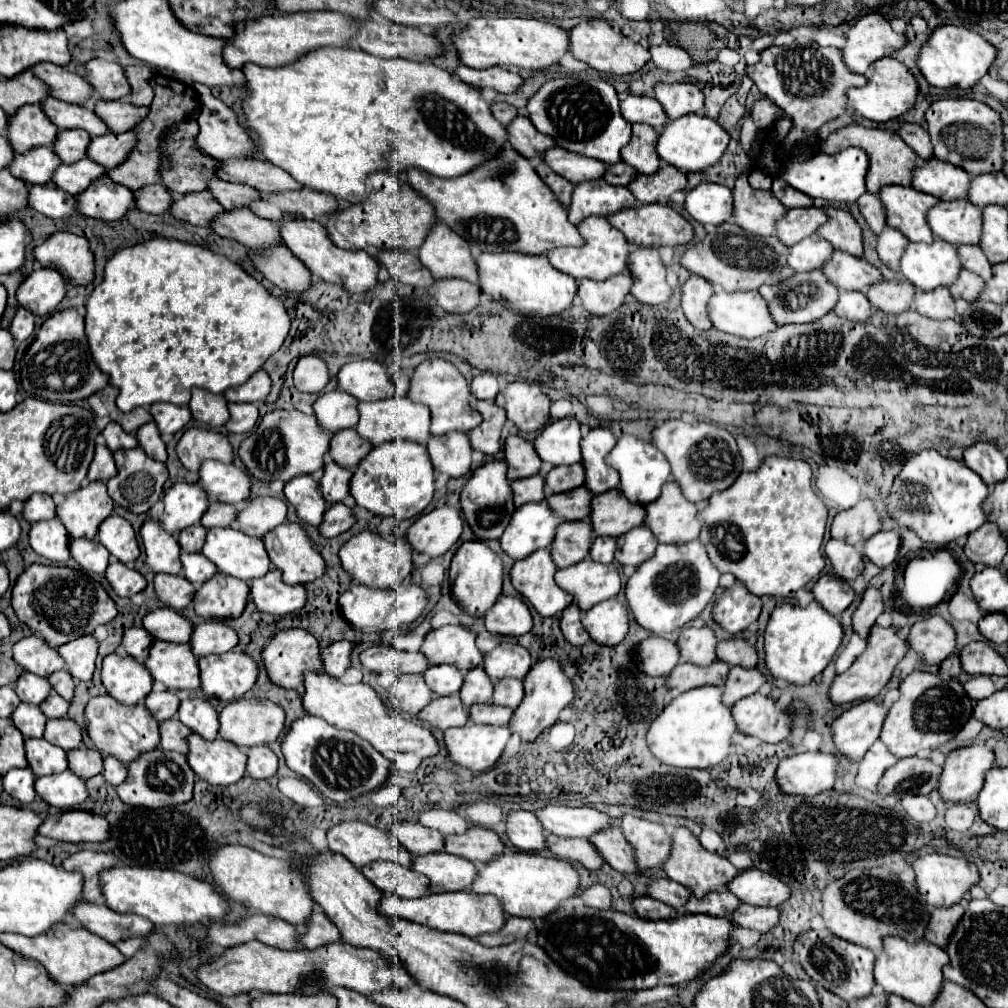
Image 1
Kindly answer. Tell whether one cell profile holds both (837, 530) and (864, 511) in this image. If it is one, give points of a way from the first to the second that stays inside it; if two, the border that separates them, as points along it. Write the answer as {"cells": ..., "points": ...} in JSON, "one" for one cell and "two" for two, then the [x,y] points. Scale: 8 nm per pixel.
{"cells":"one","points":[[851,516]]}

